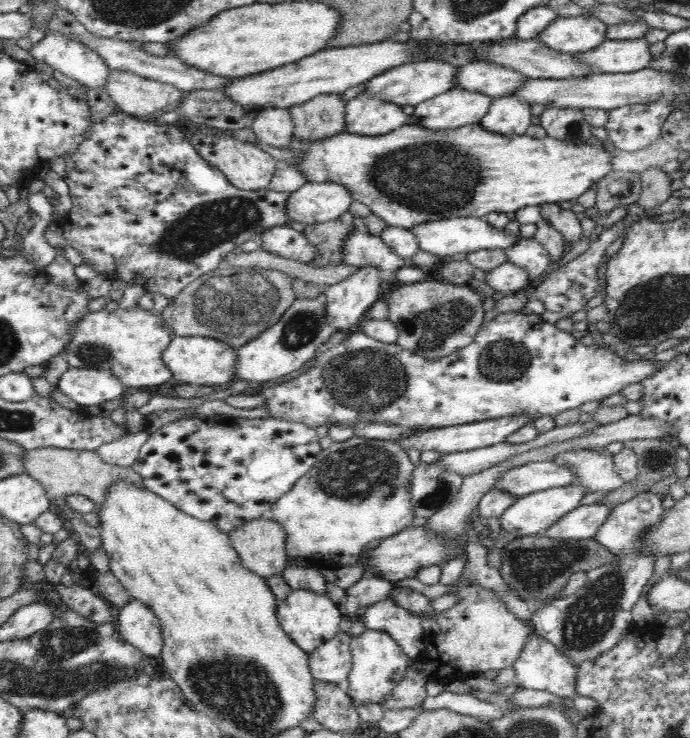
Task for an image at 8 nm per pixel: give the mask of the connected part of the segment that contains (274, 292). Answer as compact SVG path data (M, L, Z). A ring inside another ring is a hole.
M238 268L230 271L219 269L203 274L200 278L185 286L171 303L174 305L170 321L173 331L181 337L206 337L221 340L234 348L256 338L262 331L282 318L282 315L296 300L294 296L293 277L273 268Z

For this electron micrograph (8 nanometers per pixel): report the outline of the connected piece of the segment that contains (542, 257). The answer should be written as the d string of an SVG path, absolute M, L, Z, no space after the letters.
M522 237L514 246L505 252L507 261L528 272L533 282L544 277L544 272L550 268L552 258L542 243L533 237Z

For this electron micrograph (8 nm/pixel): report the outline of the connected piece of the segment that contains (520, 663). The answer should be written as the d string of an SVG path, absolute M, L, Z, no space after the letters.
M534 632L528 638L526 646L522 648L518 660L513 664L516 672L514 683L521 685L523 688L547 690L571 704L573 698L580 695L577 694L578 667L578 664L566 658L552 642L544 640Z

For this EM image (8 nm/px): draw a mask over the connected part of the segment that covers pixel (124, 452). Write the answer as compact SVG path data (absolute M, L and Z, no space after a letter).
M147 430L126 434L119 439L102 445L96 450L96 454L100 455L103 462L120 467L132 467L148 437Z

